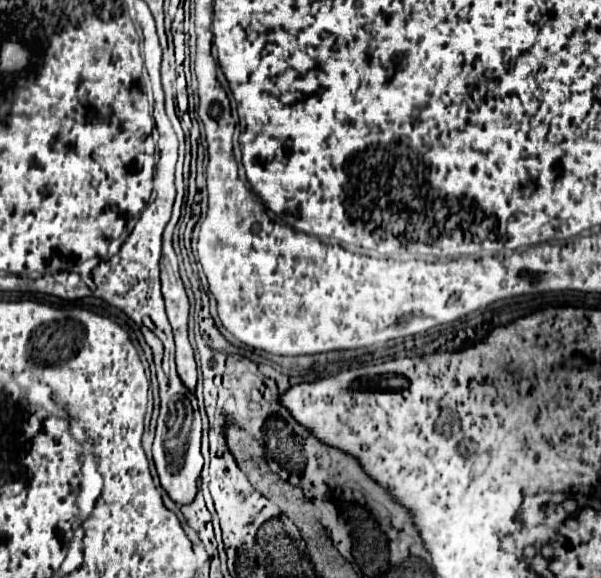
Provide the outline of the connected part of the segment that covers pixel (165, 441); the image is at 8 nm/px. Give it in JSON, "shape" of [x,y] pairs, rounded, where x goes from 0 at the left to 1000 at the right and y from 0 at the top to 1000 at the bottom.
{"shape":[[[286,630],[283,633],[283,644],[273,644],[273,637],[266,633],[266,640],[260,640],[260,654],[263,654],[263,664],[266,664],[266,720],[263,720],[263,737],[260,737],[260,758],[256,758],[256,768],[253,768],[253,789],[256,789],[256,803],[260,803],[260,813],[263,813],[263,824],[266,824],[266,837],[270,844],[283,855],[283,862],[293,869],[293,872],[313,872],[323,865],[326,858],[326,830],[333,824],[333,813],[336,813],[336,785],[333,785],[333,761],[336,761],[336,723],[333,723],[333,713],[329,713],[329,692],[323,685],[319,675],[313,675],[300,654],[293,651],[293,633]]]}

